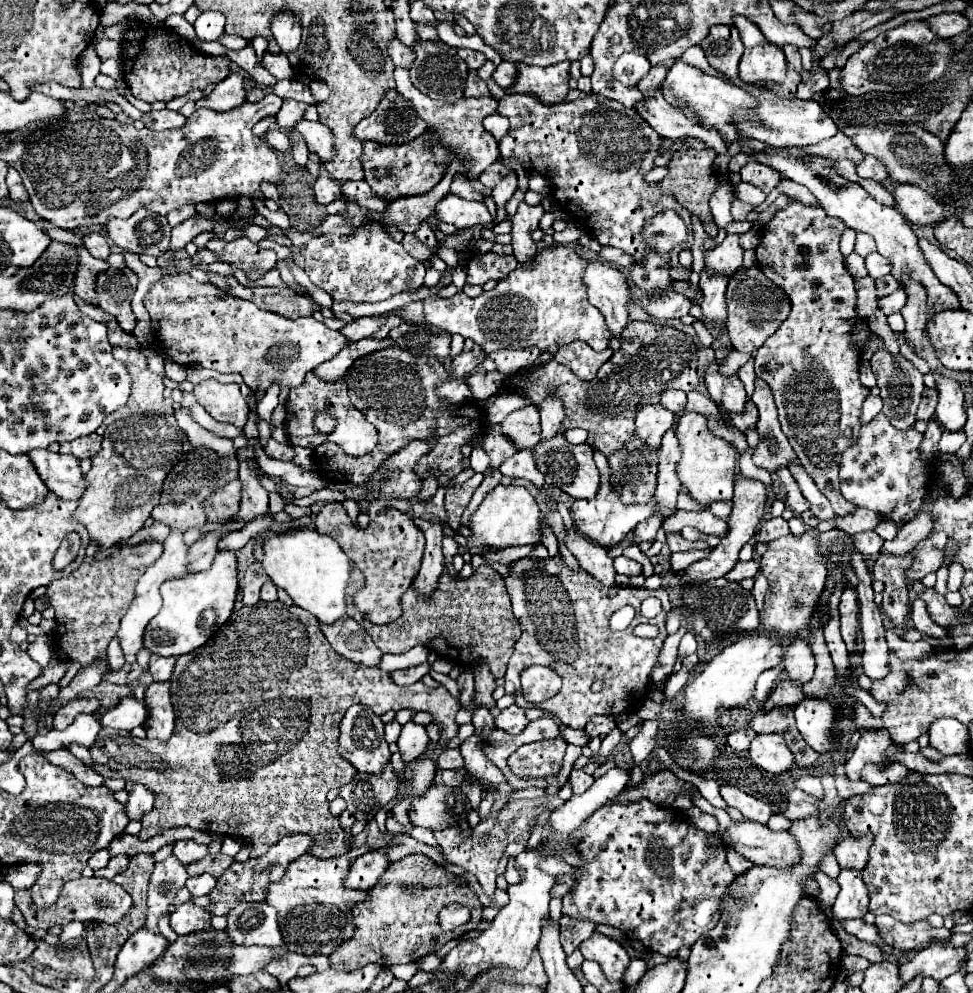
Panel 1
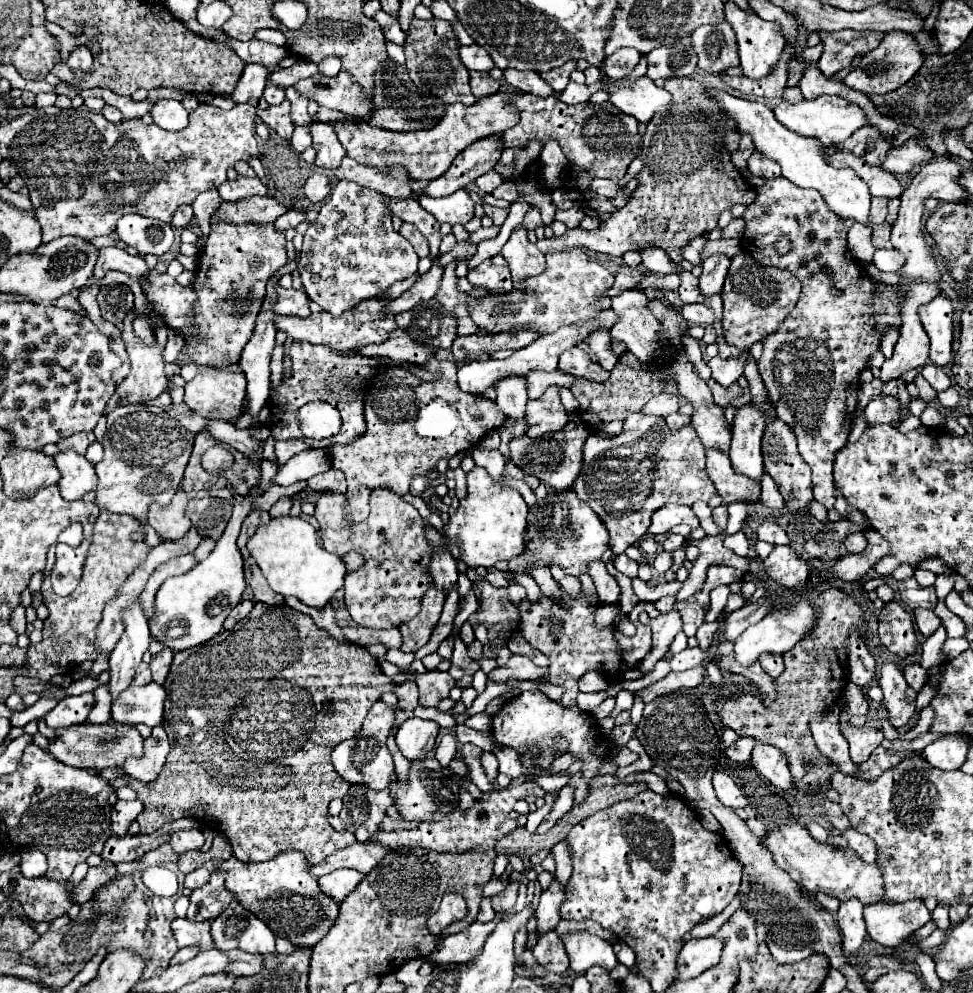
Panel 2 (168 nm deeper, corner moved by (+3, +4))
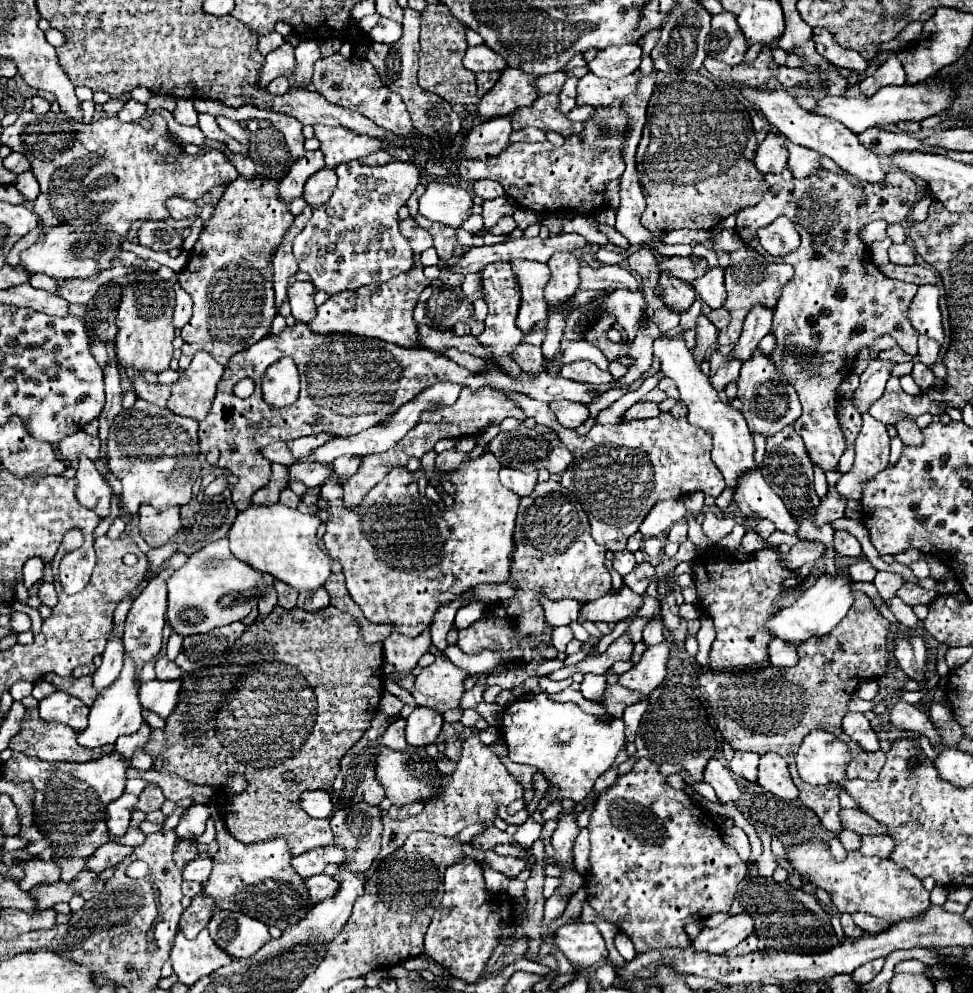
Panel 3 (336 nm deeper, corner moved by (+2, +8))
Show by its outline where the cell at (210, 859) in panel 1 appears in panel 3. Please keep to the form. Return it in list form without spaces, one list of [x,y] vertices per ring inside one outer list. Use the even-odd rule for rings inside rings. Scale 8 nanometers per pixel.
[[[181,839],[181,841],[177,843],[177,847],[175,847],[175,855],[173,855],[173,859],[175,859],[177,867],[183,869],[189,861],[197,859],[197,855],[199,855],[197,843],[195,843],[195,841],[189,841],[189,839]]]

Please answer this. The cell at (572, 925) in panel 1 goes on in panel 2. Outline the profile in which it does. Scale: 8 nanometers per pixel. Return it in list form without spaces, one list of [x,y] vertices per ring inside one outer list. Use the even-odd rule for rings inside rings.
[[[548,931],[538,945],[532,949],[532,955],[536,959],[538,965],[542,965],[544,969],[548,969],[550,973],[564,973],[568,969],[568,955],[564,951],[564,945],[560,941],[560,937],[556,935],[556,931]]]

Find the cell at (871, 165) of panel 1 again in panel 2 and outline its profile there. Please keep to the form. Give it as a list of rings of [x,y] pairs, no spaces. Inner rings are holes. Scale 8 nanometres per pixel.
[[[908,139],[904,145],[892,149],[886,155],[886,161],[882,163],[882,169],[890,171],[890,173],[908,173],[912,171],[912,167],[926,163],[930,159],[934,159],[936,155],[930,151],[928,145],[922,145],[918,139]]]

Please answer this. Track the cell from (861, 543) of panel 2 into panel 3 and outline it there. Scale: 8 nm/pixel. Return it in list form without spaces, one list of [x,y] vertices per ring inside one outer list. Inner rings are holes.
[[[835,531],[835,551],[847,557],[861,557],[861,543],[849,531]]]

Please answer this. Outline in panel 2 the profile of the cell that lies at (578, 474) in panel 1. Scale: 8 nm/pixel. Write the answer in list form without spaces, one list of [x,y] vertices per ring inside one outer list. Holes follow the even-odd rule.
[[[578,425],[572,431],[558,431],[558,433],[548,433],[548,437],[536,437],[530,439],[528,435],[514,437],[508,447],[510,447],[510,461],[516,463],[524,473],[536,475],[542,483],[550,485],[556,491],[570,489],[574,479],[578,477],[582,469],[582,445],[588,437],[588,429],[584,425]]]

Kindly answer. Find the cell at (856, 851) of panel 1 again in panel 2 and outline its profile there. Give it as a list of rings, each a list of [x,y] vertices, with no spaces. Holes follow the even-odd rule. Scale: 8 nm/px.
[[[848,829],[848,831],[842,833],[842,837],[858,853],[858,857],[862,861],[866,861],[866,863],[874,863],[876,861],[876,843],[868,835],[858,833],[856,829]]]

